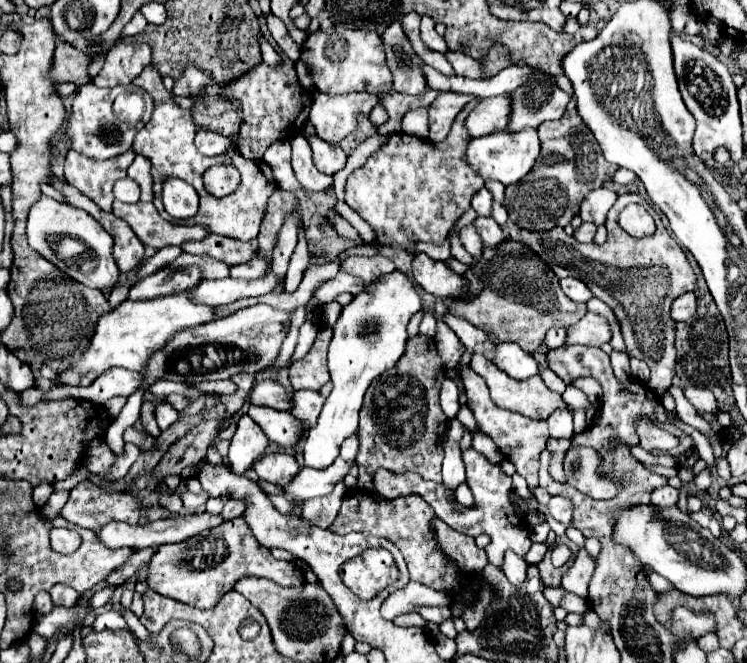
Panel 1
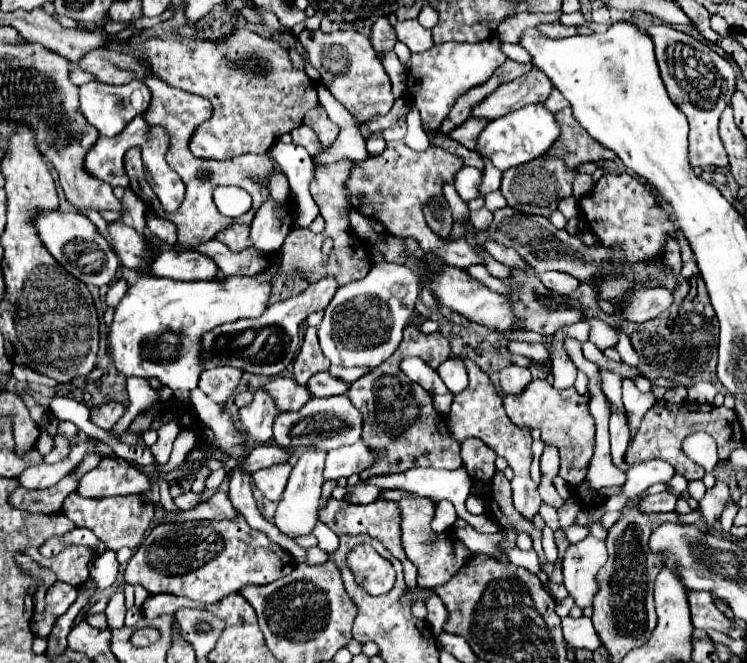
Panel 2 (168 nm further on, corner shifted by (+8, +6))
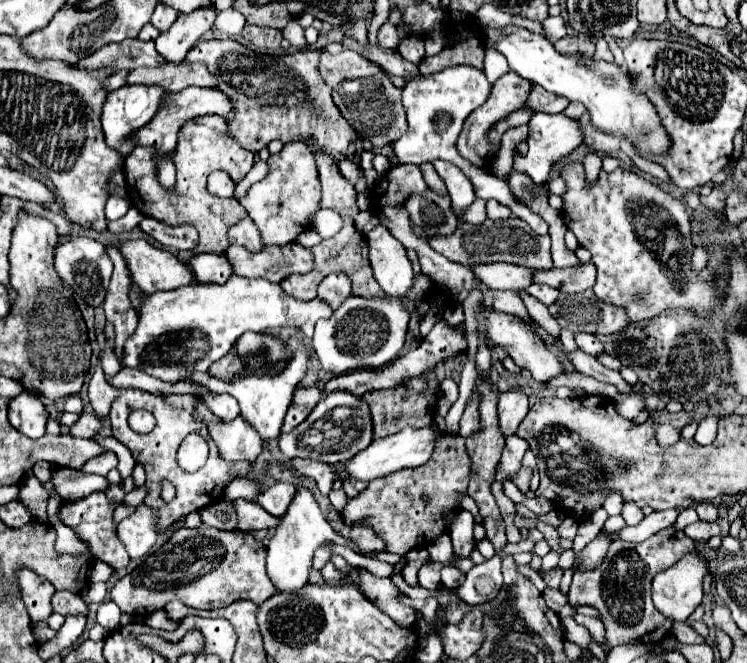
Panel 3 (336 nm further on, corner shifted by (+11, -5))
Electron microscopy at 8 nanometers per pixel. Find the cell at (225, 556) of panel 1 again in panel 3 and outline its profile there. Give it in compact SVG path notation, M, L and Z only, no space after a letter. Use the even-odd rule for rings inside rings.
M200 526L196 530L180 528L172 534L172 538L154 554L150 554L132 574L120 578L110 590L110 600L118 604L118 608L130 616L146 616L152 614L164 604L172 600L180 600L190 608L214 610L232 604L234 600L252 600L254 604L262 604L276 592L274 584L266 574L266 548L260 540L256 540L250 532L234 530L216 530L208 526Z

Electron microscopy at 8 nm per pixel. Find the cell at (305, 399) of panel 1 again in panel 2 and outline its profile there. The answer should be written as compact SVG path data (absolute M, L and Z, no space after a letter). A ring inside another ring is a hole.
M317 373L309 379L307 389L311 397L333 397L333 395L343 395L349 387L341 379L331 377L329 373Z

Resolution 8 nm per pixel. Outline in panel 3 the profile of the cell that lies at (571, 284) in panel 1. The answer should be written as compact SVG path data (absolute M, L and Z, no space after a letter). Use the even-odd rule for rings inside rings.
M532 284L532 286L526 288L526 292L528 292L532 298L536 298L538 302L546 304L546 306L554 304L556 298L558 298L558 294L560 294L556 288L552 288L552 286L544 286L544 284Z

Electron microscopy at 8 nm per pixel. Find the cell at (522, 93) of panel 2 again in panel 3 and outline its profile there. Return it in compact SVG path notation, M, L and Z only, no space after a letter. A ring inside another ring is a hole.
M532 86L532 92L530 92L528 102L526 102L526 106L530 106L532 110L536 110L536 112L548 112L548 114L564 112L564 108L568 104L570 104L568 100L564 100L562 96L546 92L542 86Z

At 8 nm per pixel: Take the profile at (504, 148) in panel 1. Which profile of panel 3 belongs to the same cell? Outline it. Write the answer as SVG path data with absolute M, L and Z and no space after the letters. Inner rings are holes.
M536 112L532 116L532 120L528 122L530 134L528 134L528 152L522 158L518 154L514 154L514 168L518 172L528 172L536 186L542 186L548 181L548 172L550 166L568 156L574 149L582 144L582 130L580 130L580 122L574 118L568 118L564 114L544 114L544 112Z

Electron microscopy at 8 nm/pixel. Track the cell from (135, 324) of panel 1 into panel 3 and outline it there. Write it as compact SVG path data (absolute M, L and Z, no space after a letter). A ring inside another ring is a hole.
M232 276L226 284L190 284L180 286L166 292L156 292L152 296L144 298L144 304L140 308L140 322L138 330L132 334L132 338L126 342L124 348L124 366L140 368L142 372L160 378L164 382L178 382L180 378L186 378L192 372L206 372L216 360L220 360L230 346L244 334L244 332L266 332L270 328L284 328L292 326L298 328L304 336L312 338L314 327L320 318L332 318L332 308L320 300L296 300L288 296L280 284L272 284L264 278L242 278Z

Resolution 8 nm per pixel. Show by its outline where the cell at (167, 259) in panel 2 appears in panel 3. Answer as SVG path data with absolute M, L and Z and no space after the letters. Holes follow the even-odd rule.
M196 254L190 262L190 268L194 270L194 276L198 282L214 282L214 284L224 284L234 272L232 264L228 264L228 258L224 254Z

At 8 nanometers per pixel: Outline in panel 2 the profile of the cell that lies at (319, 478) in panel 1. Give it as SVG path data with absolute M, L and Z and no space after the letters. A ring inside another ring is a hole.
M357 441L355 445L343 447L343 449L333 449L327 453L325 469L323 469L323 479L339 479L339 477L349 477L351 473L361 473L363 469L371 467L375 461L375 455L363 441Z

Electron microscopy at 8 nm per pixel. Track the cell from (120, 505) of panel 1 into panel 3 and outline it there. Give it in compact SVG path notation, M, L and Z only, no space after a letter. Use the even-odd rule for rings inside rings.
M92 492L92 496L84 498L84 500L76 500L76 502L62 502L60 520L62 520L62 524L70 526L82 542L88 544L90 552L98 560L114 566L116 570L128 566L130 558L128 558L124 544L116 536L116 524L112 520L112 506L108 504L108 498L104 496L104 492Z

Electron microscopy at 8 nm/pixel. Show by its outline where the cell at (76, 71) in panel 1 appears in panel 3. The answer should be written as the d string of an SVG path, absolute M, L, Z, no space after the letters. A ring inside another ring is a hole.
M182 62L178 66L174 64L160 64L154 68L138 68L132 70L128 76L128 84L148 84L148 86L162 86L168 88L168 92L180 92L188 86L204 86L204 88L216 88L216 78L204 64L188 64Z

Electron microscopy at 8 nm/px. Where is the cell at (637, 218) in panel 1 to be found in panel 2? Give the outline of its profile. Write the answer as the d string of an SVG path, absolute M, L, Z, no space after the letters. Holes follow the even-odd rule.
M605 173L593 191L579 201L583 217L589 221L589 229L597 235L603 245L621 245L617 257L629 261L651 261L661 249L665 235L673 235L675 225L667 219L667 213L661 211L649 193L649 189L639 183L629 173Z

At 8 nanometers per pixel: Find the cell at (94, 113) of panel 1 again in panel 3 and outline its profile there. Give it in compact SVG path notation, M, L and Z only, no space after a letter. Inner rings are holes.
M128 84L128 86L118 88L118 90L108 94L108 100L104 102L104 110L102 110L102 128L104 128L104 134L106 134L106 144L110 148L118 150L120 156L122 156L120 169L112 175L108 184L106 184L106 194L108 196L112 196L116 192L116 188L126 186L123 162L126 160L126 156L136 148L134 136L140 128L144 128L156 116L156 112L160 110L166 94L168 92L160 86L138 86L138 84L136 86Z

